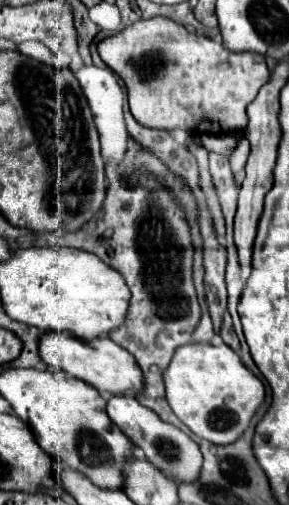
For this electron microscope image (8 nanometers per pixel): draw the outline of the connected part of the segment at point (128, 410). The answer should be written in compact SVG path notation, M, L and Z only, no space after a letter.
M115 396L107 402L107 414L109 418L121 428L125 436L129 436L135 446L139 446L145 452L145 460L153 464L157 470L161 470L165 476L169 476L175 482L195 482L199 480L199 472L203 466L203 454L195 440L191 440L185 432L181 432L177 426L163 422L153 410L141 406L137 398L133 396Z

